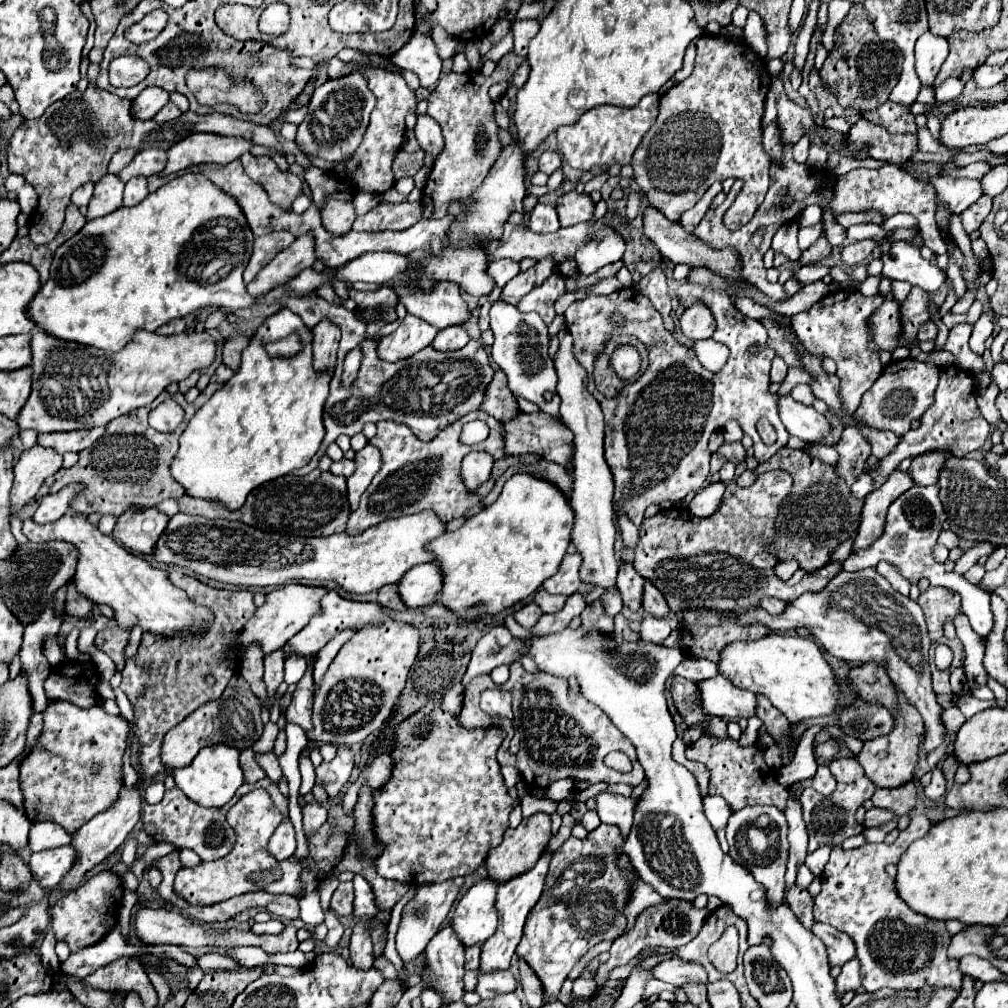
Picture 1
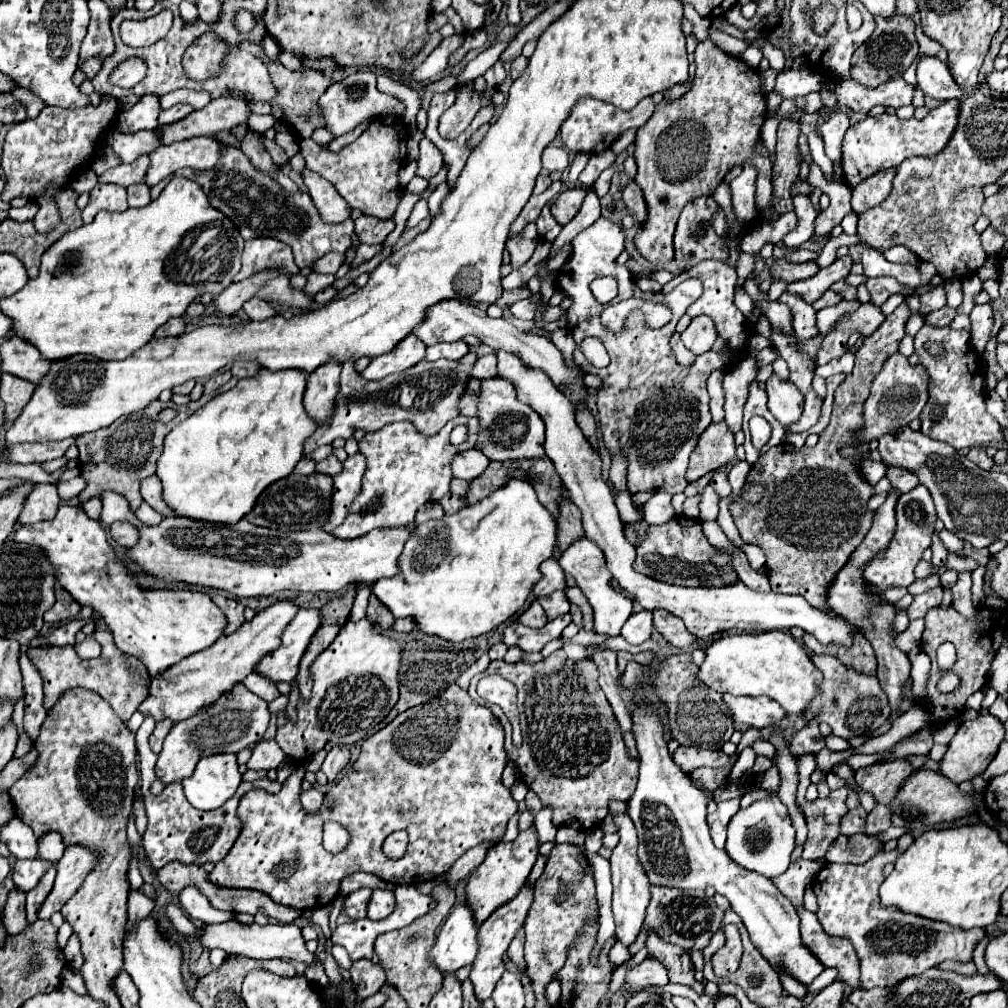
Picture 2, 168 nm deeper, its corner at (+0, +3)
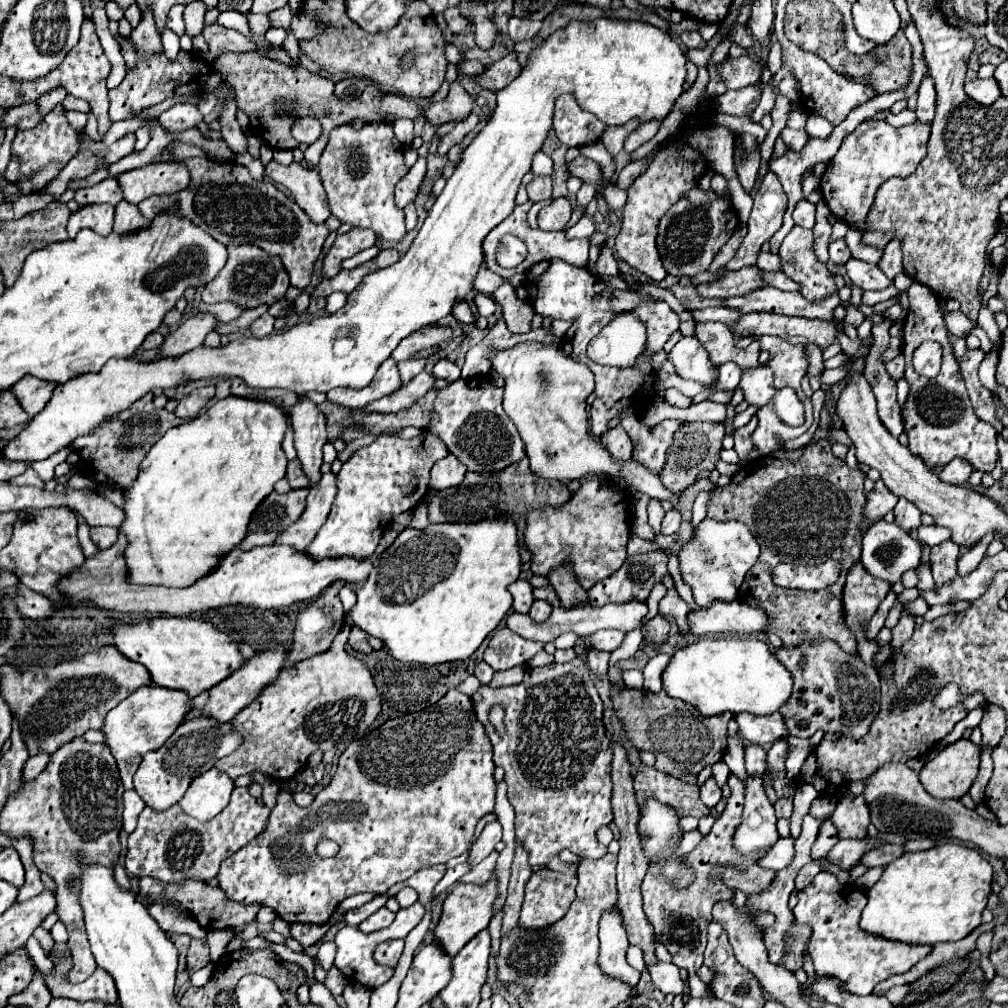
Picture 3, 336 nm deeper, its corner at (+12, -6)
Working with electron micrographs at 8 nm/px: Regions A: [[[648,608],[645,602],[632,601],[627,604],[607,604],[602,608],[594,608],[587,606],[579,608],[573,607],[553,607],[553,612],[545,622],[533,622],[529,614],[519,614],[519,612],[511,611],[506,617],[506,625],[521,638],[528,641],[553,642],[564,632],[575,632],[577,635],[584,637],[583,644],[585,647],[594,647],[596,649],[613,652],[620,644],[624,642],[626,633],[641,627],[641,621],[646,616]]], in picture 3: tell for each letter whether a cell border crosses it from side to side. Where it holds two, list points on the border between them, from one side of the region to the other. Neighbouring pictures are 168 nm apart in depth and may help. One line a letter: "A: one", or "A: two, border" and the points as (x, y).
A: two, border (625, 633), (616, 628), (603, 628), (593, 631), (584, 637)

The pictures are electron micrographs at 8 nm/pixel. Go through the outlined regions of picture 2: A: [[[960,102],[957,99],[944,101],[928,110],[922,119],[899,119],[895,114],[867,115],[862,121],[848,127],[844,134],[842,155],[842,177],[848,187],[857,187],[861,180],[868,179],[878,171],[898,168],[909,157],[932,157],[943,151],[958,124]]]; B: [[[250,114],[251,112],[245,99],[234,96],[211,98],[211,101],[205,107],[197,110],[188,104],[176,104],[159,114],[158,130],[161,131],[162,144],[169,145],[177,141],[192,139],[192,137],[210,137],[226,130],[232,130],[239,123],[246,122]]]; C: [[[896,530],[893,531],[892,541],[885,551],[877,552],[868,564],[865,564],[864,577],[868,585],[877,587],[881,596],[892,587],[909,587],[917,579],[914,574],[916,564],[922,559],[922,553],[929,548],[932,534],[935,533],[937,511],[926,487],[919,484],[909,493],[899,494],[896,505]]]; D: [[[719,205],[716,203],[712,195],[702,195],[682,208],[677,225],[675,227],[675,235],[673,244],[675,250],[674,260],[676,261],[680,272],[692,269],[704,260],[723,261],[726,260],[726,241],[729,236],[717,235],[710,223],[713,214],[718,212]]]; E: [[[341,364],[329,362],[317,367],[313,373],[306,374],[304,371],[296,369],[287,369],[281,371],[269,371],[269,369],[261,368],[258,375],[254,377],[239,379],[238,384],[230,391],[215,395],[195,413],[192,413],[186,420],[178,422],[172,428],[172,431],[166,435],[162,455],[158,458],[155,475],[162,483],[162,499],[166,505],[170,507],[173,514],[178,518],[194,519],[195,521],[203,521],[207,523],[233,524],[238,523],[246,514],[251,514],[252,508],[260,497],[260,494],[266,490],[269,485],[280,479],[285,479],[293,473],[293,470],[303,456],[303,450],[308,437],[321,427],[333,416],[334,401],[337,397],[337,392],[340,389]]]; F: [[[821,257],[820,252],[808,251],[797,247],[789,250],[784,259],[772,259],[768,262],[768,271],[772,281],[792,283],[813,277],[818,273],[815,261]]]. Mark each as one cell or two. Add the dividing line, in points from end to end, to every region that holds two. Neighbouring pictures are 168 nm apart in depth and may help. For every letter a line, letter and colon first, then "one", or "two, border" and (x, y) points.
A: one
B: two, border (194, 109), (178, 121), (159, 126)
C: one
D: one
E: two, border (307, 374), (302, 397), (303, 409), (317, 427)
F: two, border (785, 258), (792, 262), (804, 262), (807, 260), (814, 262)

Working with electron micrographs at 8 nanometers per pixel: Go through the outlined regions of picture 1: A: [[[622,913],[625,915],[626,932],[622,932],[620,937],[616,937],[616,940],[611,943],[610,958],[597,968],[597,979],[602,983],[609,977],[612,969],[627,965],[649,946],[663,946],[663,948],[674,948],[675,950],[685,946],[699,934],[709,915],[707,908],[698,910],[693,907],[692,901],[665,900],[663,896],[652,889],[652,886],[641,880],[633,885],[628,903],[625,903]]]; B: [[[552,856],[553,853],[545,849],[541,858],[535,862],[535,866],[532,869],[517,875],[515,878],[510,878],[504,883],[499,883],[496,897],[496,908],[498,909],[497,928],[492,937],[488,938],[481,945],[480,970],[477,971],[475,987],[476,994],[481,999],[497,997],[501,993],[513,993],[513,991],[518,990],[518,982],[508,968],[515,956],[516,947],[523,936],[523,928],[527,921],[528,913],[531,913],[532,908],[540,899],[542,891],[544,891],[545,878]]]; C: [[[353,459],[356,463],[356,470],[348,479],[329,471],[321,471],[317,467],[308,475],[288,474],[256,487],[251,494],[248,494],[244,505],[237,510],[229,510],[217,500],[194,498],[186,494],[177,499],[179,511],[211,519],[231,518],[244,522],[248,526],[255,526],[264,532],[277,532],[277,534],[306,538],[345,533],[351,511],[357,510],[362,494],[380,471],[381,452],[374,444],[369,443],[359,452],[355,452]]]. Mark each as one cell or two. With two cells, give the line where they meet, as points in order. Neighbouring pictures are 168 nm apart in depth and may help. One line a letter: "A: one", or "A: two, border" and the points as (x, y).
A: two, border (665, 901), (657, 905), (649, 905), (634, 919), (634, 925), (626, 929)
B: two, border (507, 969), (494, 969), (491, 972), (479, 970)
C: two, border (347, 479), (347, 499), (351, 510)

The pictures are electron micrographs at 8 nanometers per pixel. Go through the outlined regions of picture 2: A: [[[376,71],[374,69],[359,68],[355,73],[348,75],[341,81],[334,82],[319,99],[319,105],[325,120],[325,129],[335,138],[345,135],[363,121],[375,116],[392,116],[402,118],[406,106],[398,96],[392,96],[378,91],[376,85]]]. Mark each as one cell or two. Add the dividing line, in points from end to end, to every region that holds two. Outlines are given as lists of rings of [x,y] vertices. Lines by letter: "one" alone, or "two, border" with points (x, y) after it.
A: one

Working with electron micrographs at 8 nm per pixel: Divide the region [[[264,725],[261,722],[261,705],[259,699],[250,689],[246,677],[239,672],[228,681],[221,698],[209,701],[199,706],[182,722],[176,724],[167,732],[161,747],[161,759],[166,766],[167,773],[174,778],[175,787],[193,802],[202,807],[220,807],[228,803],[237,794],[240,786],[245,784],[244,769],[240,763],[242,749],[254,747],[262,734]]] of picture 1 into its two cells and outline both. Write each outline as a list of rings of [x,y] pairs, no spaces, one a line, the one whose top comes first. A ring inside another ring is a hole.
[[[238,672],[228,681],[221,698],[199,706],[199,709],[194,710],[182,722],[179,722],[167,732],[161,747],[162,763],[166,766],[167,773],[171,773],[174,769],[189,766],[189,763],[192,763],[194,757],[199,754],[204,746],[223,743],[235,746],[240,751],[254,747],[263,729],[260,701],[250,689],[246,677]]]
[[[223,743],[204,746],[194,757],[192,763],[189,763],[189,766],[171,771],[174,782],[176,782],[175,787],[202,807],[224,806],[237,794],[240,786],[245,784],[245,774],[240,763],[240,756],[241,751],[235,746]]]

